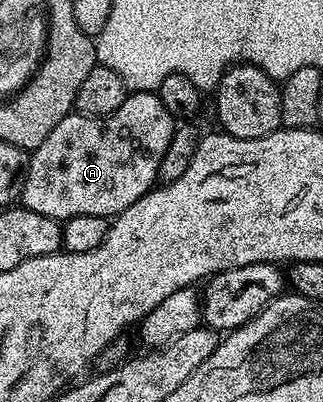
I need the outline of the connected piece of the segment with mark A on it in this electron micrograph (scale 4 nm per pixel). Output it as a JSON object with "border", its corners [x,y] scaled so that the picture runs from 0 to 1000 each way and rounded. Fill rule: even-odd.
{"border":[[[483,226],[415,229],[337,289],[257,289],[217,284],[133,343],[124,363],[99,371],[84,423],[84,453],[71,453],[62,515],[108,522],[146,542],[198,552],[245,532],[294,532],[347,542],[365,537],[393,512],[430,502],[443,483],[471,478],[489,455],[492,403],[517,383],[517,353],[529,353],[542,291],[505,264]]]}

